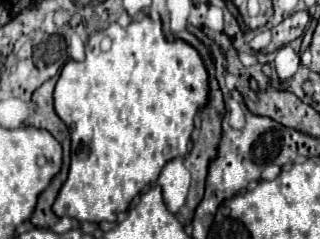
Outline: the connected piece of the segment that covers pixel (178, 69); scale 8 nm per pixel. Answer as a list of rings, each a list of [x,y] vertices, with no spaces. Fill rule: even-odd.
[[[144,17],[142,21],[134,21],[128,27],[120,27],[118,23],[112,23],[108,29],[96,33],[94,37],[90,37],[88,45],[86,45],[86,59],[84,61],[68,61],[60,73],[60,79],[56,83],[54,89],[54,109],[58,113],[58,117],[66,123],[68,131],[70,131],[70,139],[72,139],[72,163],[70,163],[70,173],[66,183],[62,185],[58,199],[52,207],[52,211],[58,217],[72,217],[78,221],[90,221],[90,223],[100,223],[100,221],[116,221],[120,213],[128,211],[130,201],[144,191],[144,187],[148,187],[152,181],[158,179],[158,173],[162,171],[162,167],[166,165],[166,161],[172,161],[174,157],[186,157],[188,153],[188,143],[190,143],[190,135],[194,131],[194,117],[196,113],[202,109],[202,105],[206,105],[208,101],[208,71],[204,67],[204,61],[200,57],[200,53],[186,41],[178,39],[178,41],[168,41],[162,33],[162,23],[160,21],[152,21],[150,17]],[[102,37],[110,37],[112,39],[112,47],[110,51],[100,51],[100,41]]]

